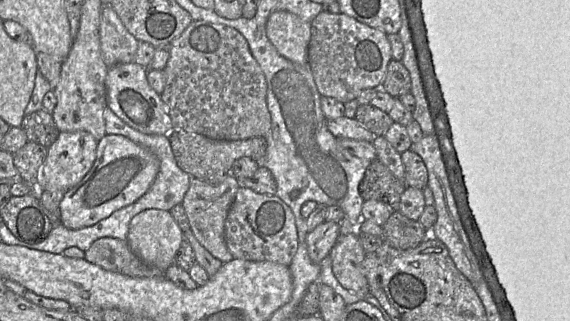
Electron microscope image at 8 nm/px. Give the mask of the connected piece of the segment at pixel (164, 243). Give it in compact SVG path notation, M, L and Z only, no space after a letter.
M167 210L141 211L129 224L127 242L131 250L144 263L163 272L174 264L183 240L183 231Z

